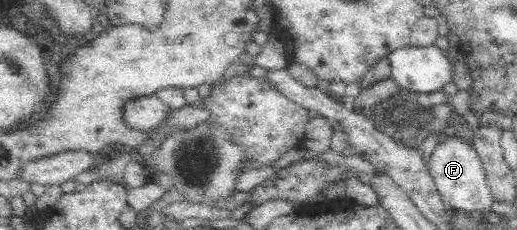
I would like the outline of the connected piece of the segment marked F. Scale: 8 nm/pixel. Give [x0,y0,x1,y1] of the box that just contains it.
[426,137,492,214]

